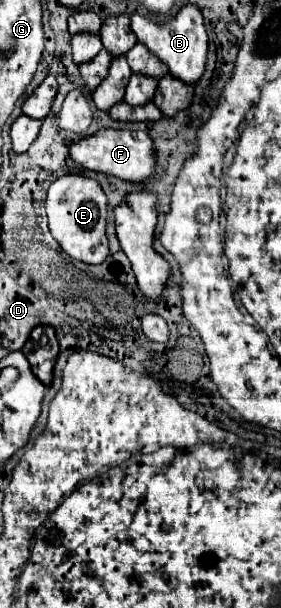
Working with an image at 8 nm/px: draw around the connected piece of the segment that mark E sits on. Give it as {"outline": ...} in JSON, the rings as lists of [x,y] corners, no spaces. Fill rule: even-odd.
{"outline":[[[66,175],[56,179],[48,189],[46,199],[46,213],[48,213],[48,227],[58,245],[76,261],[88,265],[100,265],[108,257],[108,239],[106,239],[106,211],[108,201],[98,185],[98,181],[82,175]]]}

